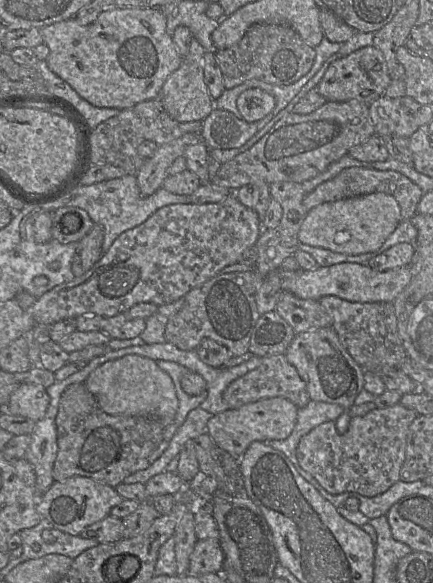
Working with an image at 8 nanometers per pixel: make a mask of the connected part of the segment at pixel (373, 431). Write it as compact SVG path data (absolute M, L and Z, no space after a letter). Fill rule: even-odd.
M397 404L351 417L344 434L338 433L335 422L322 423L301 438L296 458L301 468L332 495L355 492L365 497L378 496L400 481L408 429L417 416L414 410Z

